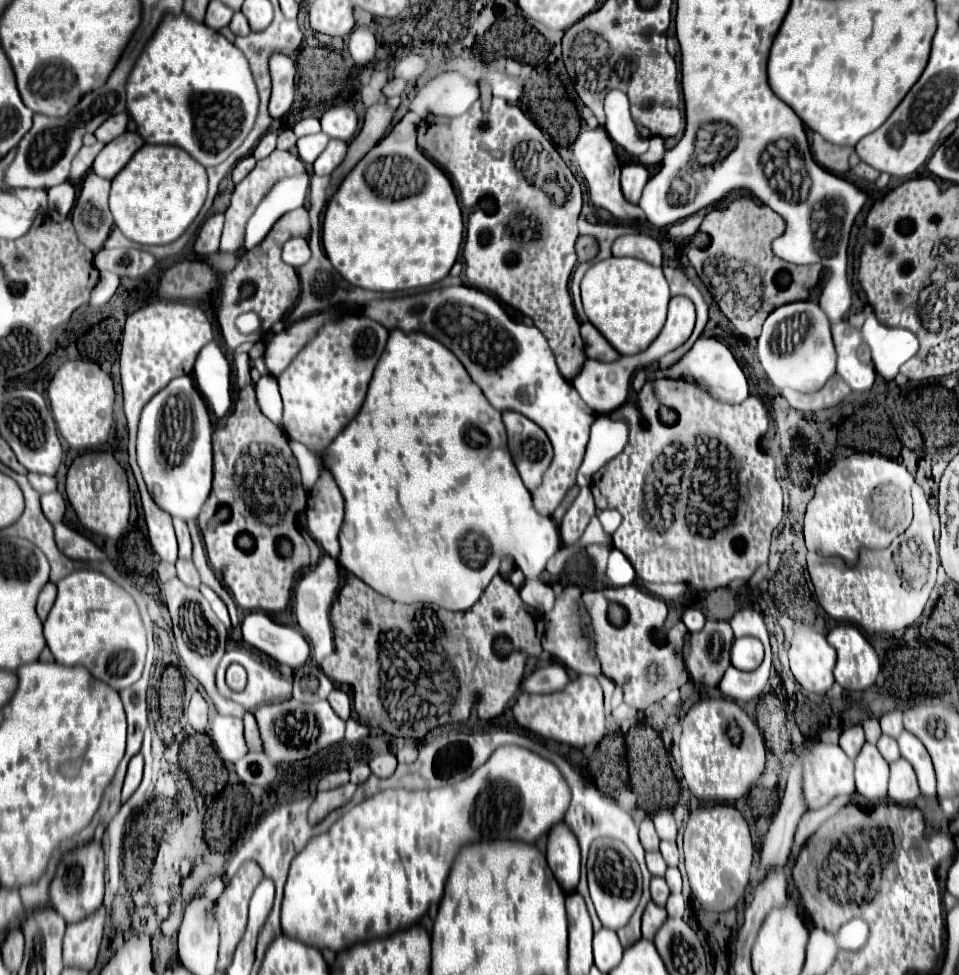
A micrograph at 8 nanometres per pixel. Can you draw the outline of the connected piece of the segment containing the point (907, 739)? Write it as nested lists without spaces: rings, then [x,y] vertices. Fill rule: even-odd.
[[[903,731],[899,735],[897,743],[901,749],[901,757],[905,757],[917,773],[921,795],[935,797],[935,771],[933,771],[931,757],[929,757],[927,749],[923,749],[923,743],[915,735],[911,735],[909,731]]]

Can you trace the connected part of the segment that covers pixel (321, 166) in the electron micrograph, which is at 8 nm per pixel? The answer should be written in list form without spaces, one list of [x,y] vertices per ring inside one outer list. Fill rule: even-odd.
[[[331,139],[327,149],[315,161],[315,175],[331,175],[335,167],[345,159],[345,153],[347,153],[347,143]]]

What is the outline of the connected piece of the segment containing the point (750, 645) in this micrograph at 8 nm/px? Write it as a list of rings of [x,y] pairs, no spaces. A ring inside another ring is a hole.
[[[755,637],[735,639],[731,649],[731,663],[739,671],[753,671],[763,661],[763,645]]]

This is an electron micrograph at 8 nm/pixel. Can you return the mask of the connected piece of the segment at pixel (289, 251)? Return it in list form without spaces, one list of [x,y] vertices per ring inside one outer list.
[[[293,237],[283,245],[283,261],[295,269],[305,265],[309,257],[311,257],[311,249],[309,249],[307,239],[303,237]]]

